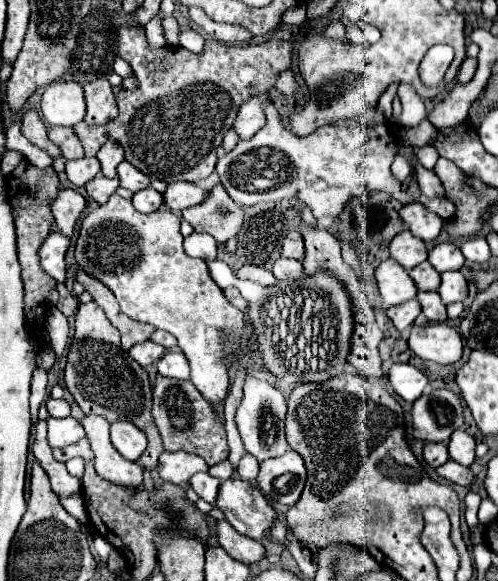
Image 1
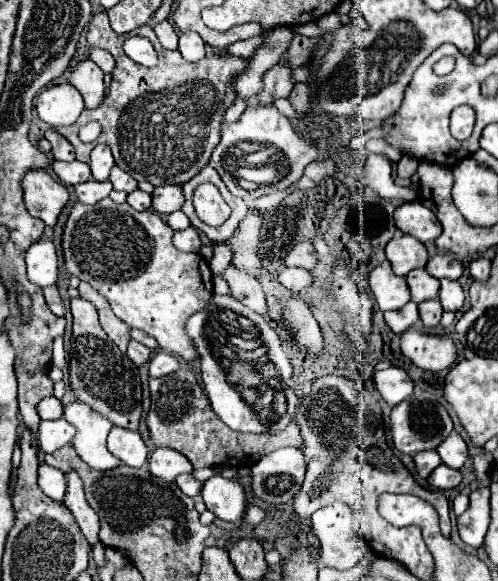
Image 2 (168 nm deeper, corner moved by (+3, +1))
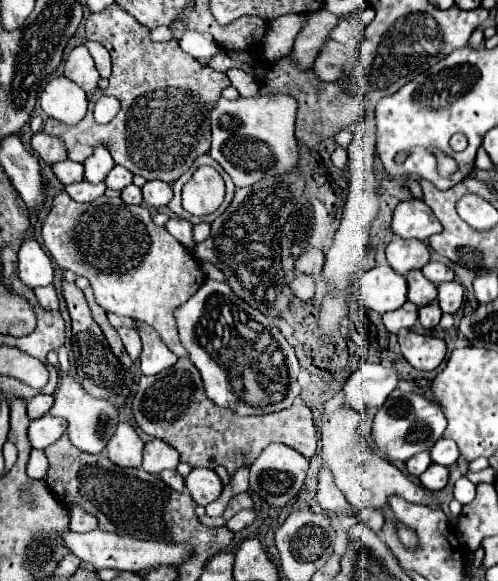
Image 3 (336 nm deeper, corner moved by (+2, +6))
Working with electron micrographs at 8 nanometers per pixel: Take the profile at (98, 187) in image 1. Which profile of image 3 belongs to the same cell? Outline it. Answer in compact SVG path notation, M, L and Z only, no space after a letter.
M80 181L80 183L66 187L66 193L74 197L74 201L80 201L80 203L94 201L96 197L104 195L104 191L106 191L104 183L90 183L90 181Z

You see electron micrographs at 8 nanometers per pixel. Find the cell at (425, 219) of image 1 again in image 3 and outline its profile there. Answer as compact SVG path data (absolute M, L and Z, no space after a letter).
M408 199L398 203L398 207L394 209L392 231L404 239L426 241L428 237L440 233L442 225L424 201Z

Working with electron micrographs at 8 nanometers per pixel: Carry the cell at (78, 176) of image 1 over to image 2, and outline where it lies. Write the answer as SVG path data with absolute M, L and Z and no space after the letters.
M53 162L53 172L59 176L59 180L67 186L77 186L81 182L87 182L91 178L91 170L83 162Z

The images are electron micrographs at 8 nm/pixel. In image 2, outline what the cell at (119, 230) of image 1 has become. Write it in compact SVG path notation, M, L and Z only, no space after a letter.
M105 198L95 206L73 204L61 246L67 272L103 294L119 320L151 334L161 350L197 360L197 352L185 338L185 318L209 302L213 274L201 254L177 250L171 238L173 230L157 212L137 212L127 202L115 204Z

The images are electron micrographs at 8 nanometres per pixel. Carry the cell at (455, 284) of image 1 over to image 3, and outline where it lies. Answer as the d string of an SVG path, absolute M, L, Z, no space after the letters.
M456 281L438 285L438 305L444 313L456 313L464 301L464 287Z

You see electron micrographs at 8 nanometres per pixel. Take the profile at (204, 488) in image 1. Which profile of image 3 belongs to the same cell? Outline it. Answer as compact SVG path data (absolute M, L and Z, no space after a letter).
M172 469L172 471L162 471L160 477L162 477L162 481L164 481L166 485L170 485L172 489L176 489L176 491L186 491L184 477L182 477L176 469Z

